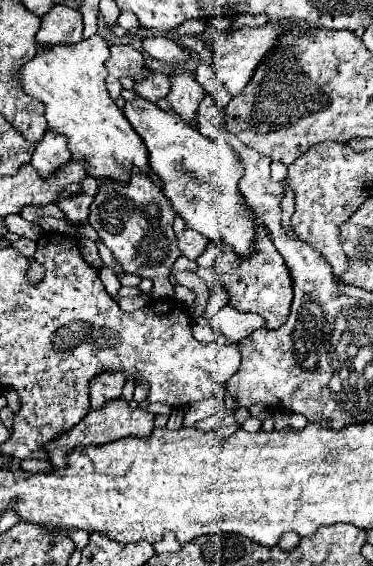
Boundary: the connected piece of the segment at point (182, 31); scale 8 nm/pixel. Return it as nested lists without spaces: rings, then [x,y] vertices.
[[[188,20],[188,22],[184,22],[184,24],[180,24],[176,30],[174,30],[174,34],[178,34],[178,36],[198,36],[202,30],[204,30],[204,22],[196,22],[196,20]]]

